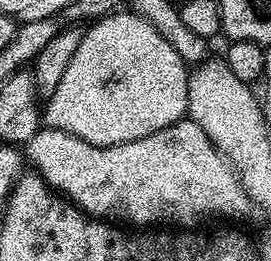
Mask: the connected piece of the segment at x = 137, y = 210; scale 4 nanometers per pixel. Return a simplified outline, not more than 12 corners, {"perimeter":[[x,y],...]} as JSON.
{"perimeter":[[190,117],[116,147],[44,126],[34,170],[88,217],[191,229],[252,201]]}

